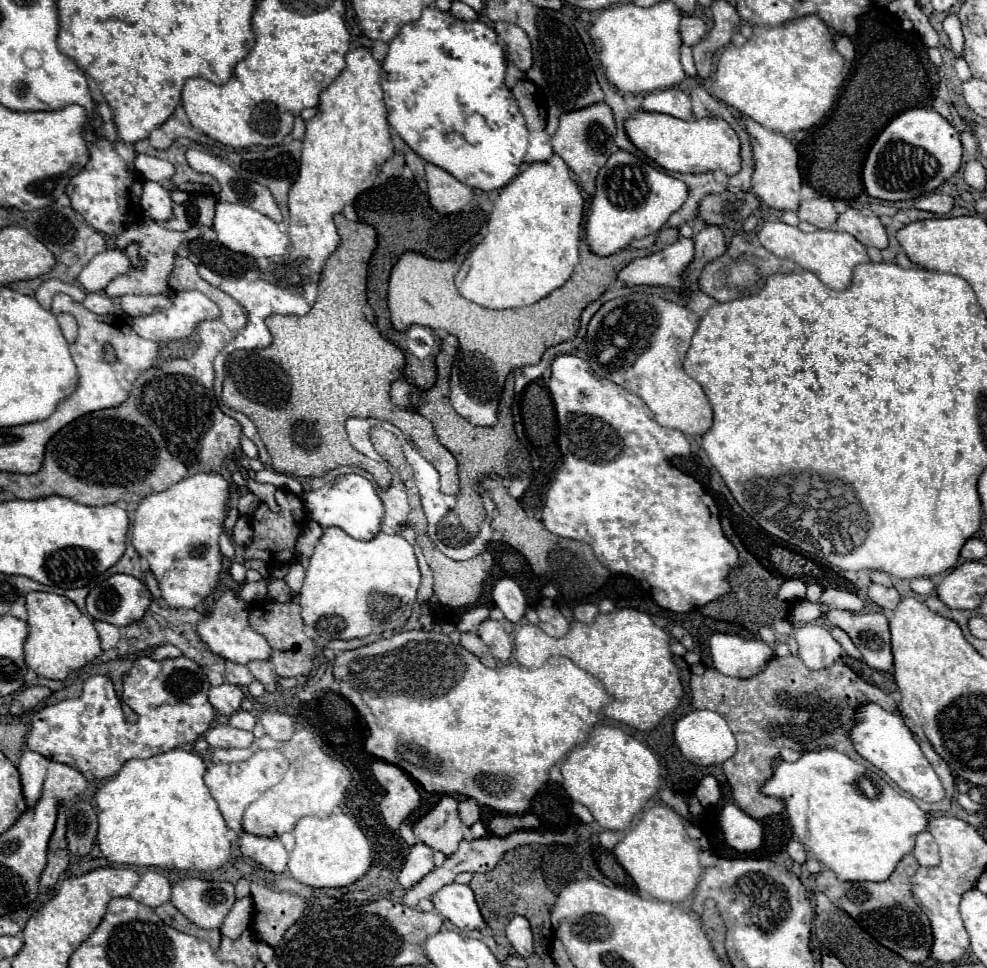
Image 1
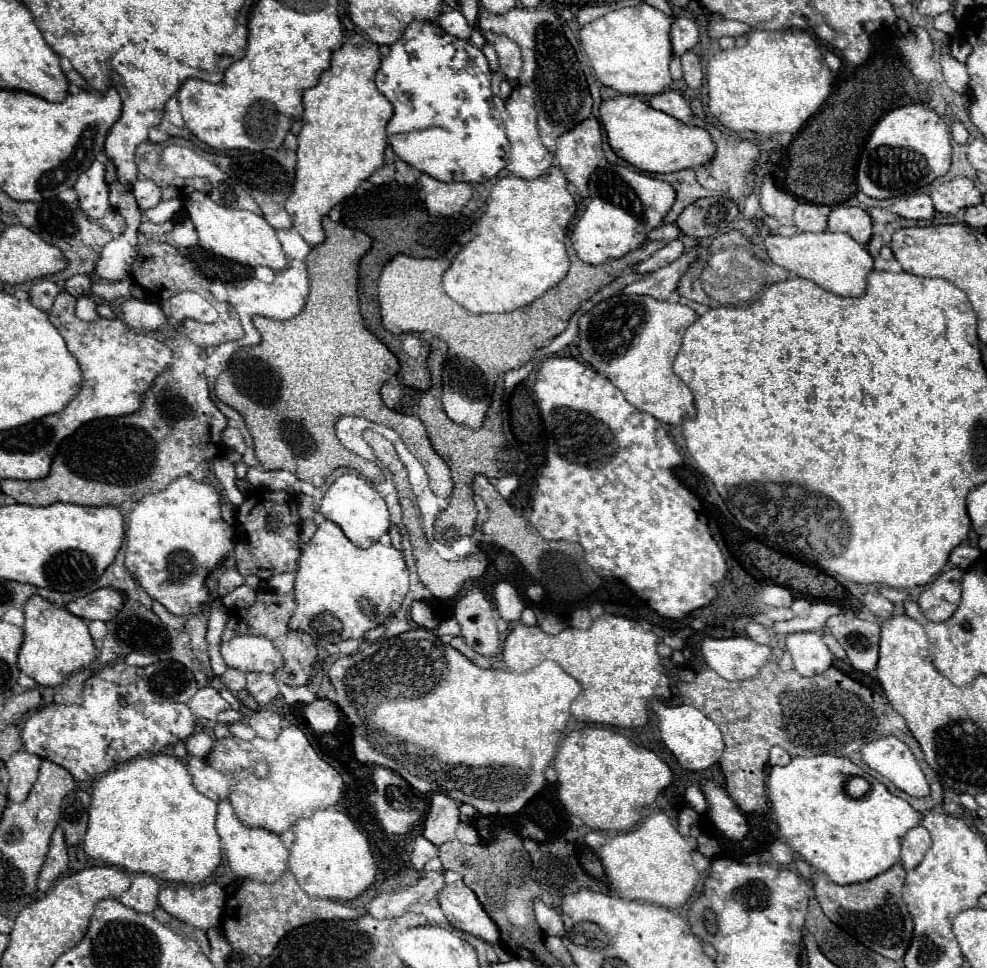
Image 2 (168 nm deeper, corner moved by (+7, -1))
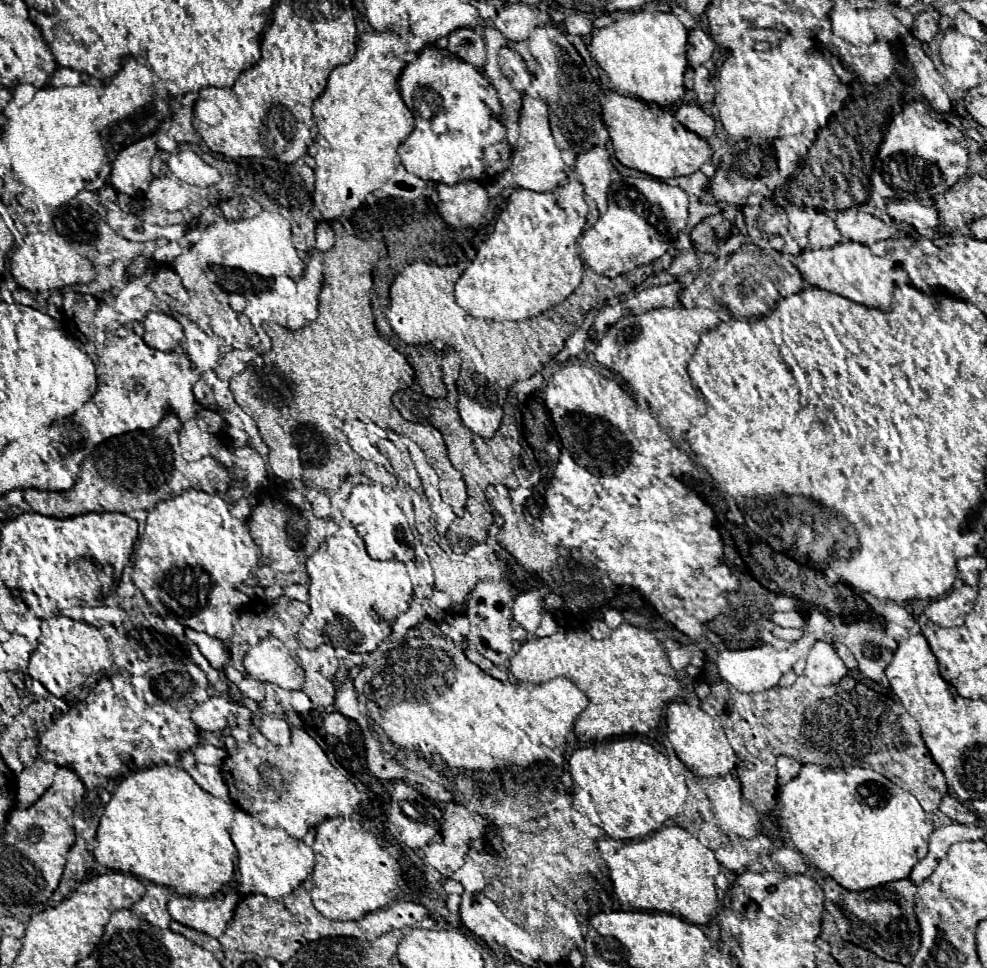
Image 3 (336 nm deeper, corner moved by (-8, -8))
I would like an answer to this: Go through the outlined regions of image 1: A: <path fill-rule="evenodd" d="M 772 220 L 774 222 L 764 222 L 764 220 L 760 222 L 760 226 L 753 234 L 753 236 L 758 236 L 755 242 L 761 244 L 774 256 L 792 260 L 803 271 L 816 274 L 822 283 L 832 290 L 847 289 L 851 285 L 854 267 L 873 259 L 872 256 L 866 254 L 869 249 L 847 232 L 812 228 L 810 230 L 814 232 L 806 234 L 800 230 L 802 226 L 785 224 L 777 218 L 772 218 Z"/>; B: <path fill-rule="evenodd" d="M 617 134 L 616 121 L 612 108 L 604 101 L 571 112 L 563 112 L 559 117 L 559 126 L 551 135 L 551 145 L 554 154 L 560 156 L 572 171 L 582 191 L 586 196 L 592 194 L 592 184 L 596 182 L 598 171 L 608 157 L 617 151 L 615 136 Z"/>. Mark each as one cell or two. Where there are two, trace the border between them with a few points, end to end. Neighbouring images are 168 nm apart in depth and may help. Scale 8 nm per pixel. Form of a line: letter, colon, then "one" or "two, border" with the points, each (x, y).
A: one
B: one

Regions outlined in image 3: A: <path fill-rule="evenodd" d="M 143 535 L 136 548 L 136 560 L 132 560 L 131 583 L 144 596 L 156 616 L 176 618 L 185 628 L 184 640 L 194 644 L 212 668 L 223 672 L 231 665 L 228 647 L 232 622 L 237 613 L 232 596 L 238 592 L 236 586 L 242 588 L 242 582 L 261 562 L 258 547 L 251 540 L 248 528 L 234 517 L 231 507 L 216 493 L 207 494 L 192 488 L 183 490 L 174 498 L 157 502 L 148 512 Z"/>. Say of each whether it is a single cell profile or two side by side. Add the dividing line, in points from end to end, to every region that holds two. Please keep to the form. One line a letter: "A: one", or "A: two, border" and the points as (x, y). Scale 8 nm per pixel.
A: two, border (185, 629), (204, 631), (219, 639), (228, 640)

